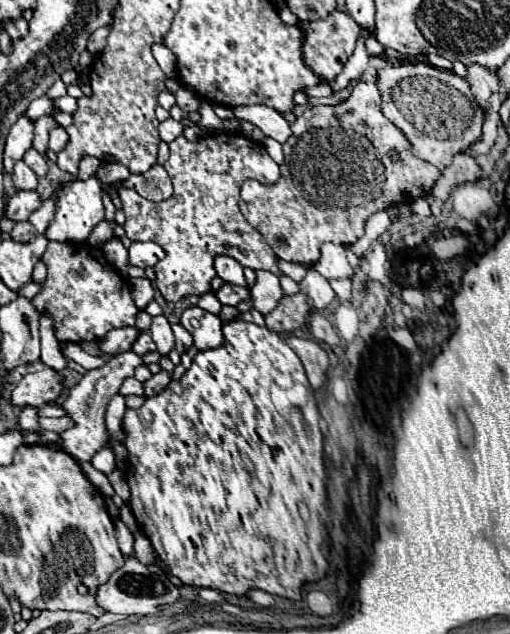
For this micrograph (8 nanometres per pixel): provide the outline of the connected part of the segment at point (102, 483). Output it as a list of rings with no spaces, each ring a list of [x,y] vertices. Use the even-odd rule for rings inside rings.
[[[80,463],[80,467],[82,467],[82,471],[86,473],[86,477],[106,495],[106,497],[112,497],[114,495],[114,489],[112,489],[112,485],[110,485],[110,481],[108,481],[108,477],[102,473],[102,471],[98,471],[98,469],[94,469],[90,463]]]

